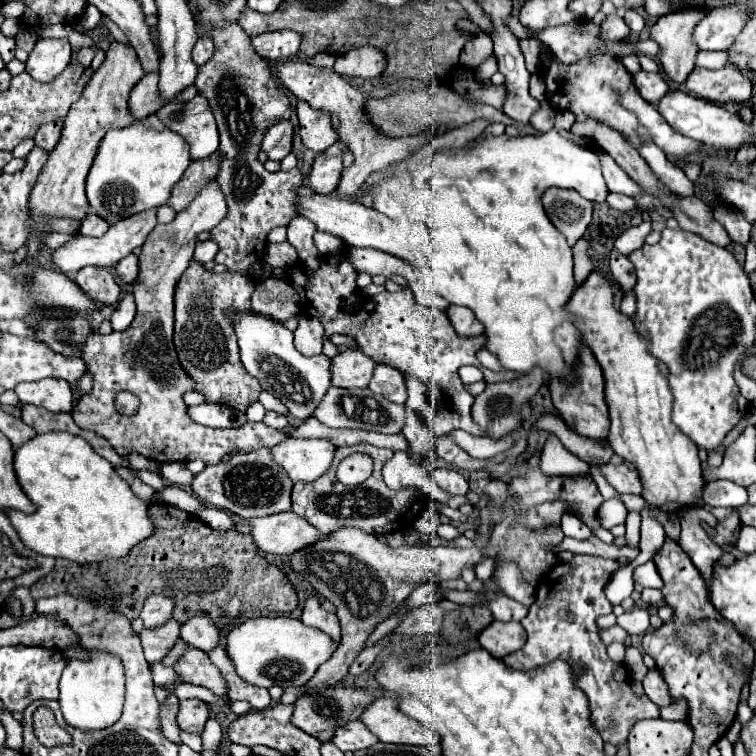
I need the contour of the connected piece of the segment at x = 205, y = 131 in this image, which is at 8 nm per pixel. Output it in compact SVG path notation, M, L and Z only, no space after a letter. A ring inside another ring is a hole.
M194 97L184 105L164 105L156 117L174 133L182 135L190 145L192 159L204 159L218 149L218 129L208 109L204 97ZM170 113L178 113L178 119L172 119Z

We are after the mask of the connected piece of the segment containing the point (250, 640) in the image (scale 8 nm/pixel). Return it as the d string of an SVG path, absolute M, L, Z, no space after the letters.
M276 615L276 617L252 617L234 625L226 637L226 655L232 661L236 673L254 687L292 687L304 685L312 679L316 669L330 659L336 651L336 643L314 627L306 627L300 619Z

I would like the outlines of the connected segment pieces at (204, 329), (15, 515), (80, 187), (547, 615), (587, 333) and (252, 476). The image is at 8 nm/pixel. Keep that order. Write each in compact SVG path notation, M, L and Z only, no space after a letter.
M192 261L176 285L174 305L176 305L176 327L174 345L180 363L188 375L196 381L196 391L206 395L210 403L224 403L228 407L246 411L246 407L258 399L260 383L250 377L240 361L240 351L236 343L236 333L230 321L224 317L224 309L248 311L250 295L256 283L240 273L214 273L206 271L200 263Z
M50 431L36 435L34 439L30 439L28 443L20 445L14 451L14 471L22 491L36 507L36 513L30 515L20 511L6 513L26 549L56 559L66 557L74 563L84 565L84 563L100 563L104 559L124 557L132 549L132 545L152 535L152 523L148 521L146 515L148 503L140 501L130 491L130 485L116 475L114 467L100 455L96 455L94 449L78 435L66 431Z
M112 43L106 51L106 59L100 65L100 69L92 75L90 83L84 87L82 97L70 107L68 115L64 117L64 127L60 141L50 151L48 163L44 165L38 183L30 197L30 211L36 229L28 237L28 255L38 255L42 247L42 235L48 231L42 223L46 217L76 217L84 219L90 213L90 205L86 199L86 175L90 171L90 165L96 157L96 151L100 147L102 137L114 129L114 127L126 127L138 121L130 107L128 97L132 87L144 77L144 69L140 65L138 55L134 49L126 47L124 43Z
M574 555L572 561L560 563L558 567L552 567L542 577L540 585L536 587L536 601L530 605L530 613L522 621L524 629L528 631L526 645L520 651L504 657L504 663L514 667L514 669L536 669L536 667L542 667L542 665L546 665L546 663L550 663L554 659L566 661L570 665L570 669L576 673L578 681L580 681L580 689L588 697L592 723L596 725L596 729L602 735L602 739L612 743L612 745L624 743L626 737L628 737L630 727L636 721L658 717L658 705L654 705L646 695L636 697L632 693L630 683L628 683L628 671L626 669L618 669L618 665L608 659L606 647L602 645L602 641L598 637L596 619L600 615L612 613L612 605L608 603L608 599L604 595L604 587L610 581L610 577L622 567L626 567L626 565L622 565L618 559L604 559L604 557L596 557L596 555Z
M592 271L588 279L574 289L566 311L576 317L576 327L584 343L598 359L606 381L606 403L610 409L610 435L608 443L614 453L632 463L642 479L642 497L662 507L666 501L692 505L704 487L698 447L672 423L672 393L668 381L658 371L658 359L652 357L644 339L636 333L632 319L624 317L614 307L612 285Z
M260 447L250 453L236 453L226 463L208 465L202 473L198 473L192 481L192 491L208 505L218 509L228 509L242 519L274 515L290 509L290 491L292 479L280 465L274 461L272 451L268 447Z

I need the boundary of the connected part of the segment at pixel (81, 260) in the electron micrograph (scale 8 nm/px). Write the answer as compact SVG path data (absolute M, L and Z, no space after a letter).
M150 209L148 213L138 213L136 217L128 217L128 219L122 219L118 221L116 225L112 225L106 235L102 237L86 237L86 235L74 235L72 241L64 243L62 247L58 247L54 253L52 253L52 261L54 265L68 273L68 275L74 275L78 269L86 267L86 265L100 265L100 267L112 267L116 265L120 259L124 259L126 255L130 255L136 247L142 247L142 243L146 241L148 233L156 227L156 211Z

